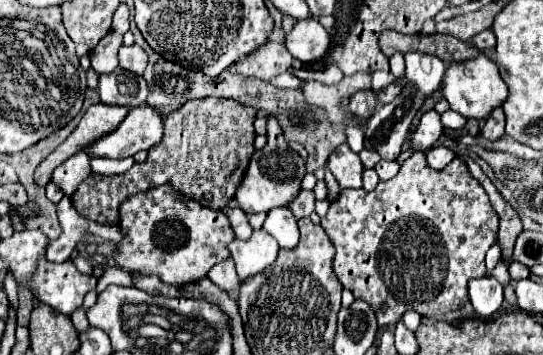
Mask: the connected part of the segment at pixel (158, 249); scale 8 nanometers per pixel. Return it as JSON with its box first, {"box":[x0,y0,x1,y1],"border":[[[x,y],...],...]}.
{"box":[112,185,234,285],"border":[[[170,185],[138,193],[124,201],[120,205],[120,225],[126,237],[118,245],[118,255],[112,257],[116,265],[130,273],[158,275],[170,285],[196,283],[206,277],[210,267],[230,257],[228,243],[234,241],[226,213],[202,207],[196,201],[192,201],[192,209],[188,209],[182,195]]]}

